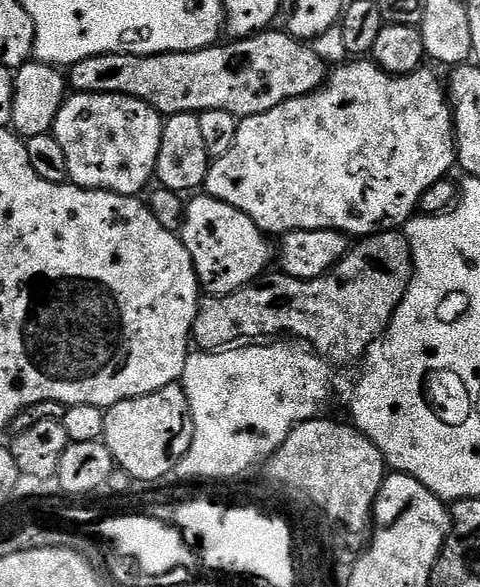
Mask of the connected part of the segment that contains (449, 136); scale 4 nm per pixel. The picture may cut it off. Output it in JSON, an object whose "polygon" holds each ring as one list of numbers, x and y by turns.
{"polygon":[[352,59,349,65,341,69,333,68,330,76,315,93,308,93,305,97,290,99,262,115,245,117,238,127,238,139,234,139,234,147,226,151,226,155,215,158,209,164,208,174,203,188,207,196,218,199,222,203,230,203,238,211,242,211,251,221,263,231,265,235,283,235,292,233,296,229,336,229,339,233,347,233,349,238,363,239,374,233,395,230,412,220,420,209,420,200,424,192,434,183,445,180,448,173,457,164,456,160,456,123,454,109,446,96,446,85,440,82,436,73,431,73,428,67,415,69,412,73,393,75,380,68,371,59]]}

